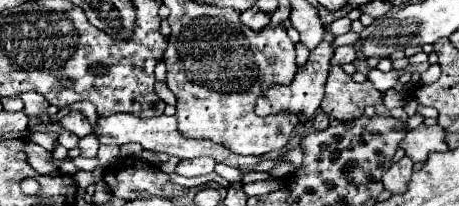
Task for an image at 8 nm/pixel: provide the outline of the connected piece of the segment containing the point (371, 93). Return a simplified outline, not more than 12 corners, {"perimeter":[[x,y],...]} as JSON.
{"perimeter":[[331,67],[321,109],[347,123],[381,93]]}

